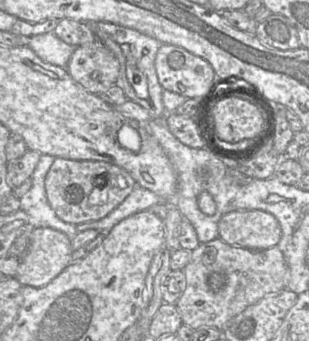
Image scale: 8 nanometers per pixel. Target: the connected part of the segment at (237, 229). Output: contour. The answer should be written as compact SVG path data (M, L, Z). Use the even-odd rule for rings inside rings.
M263 210L232 211L218 222L219 238L232 246L264 250L276 246L282 229L278 220Z

